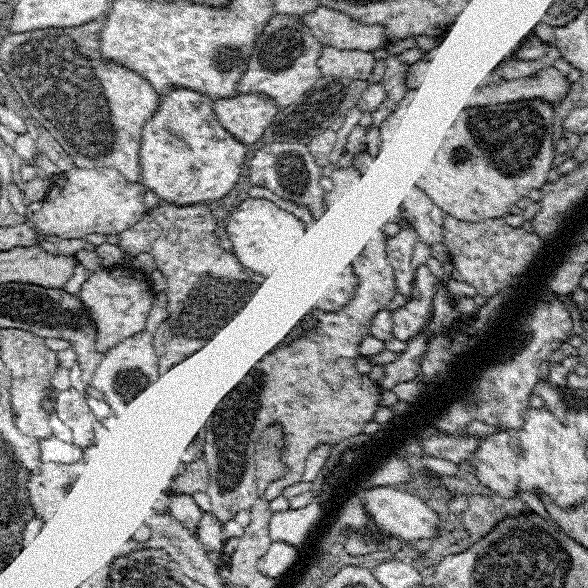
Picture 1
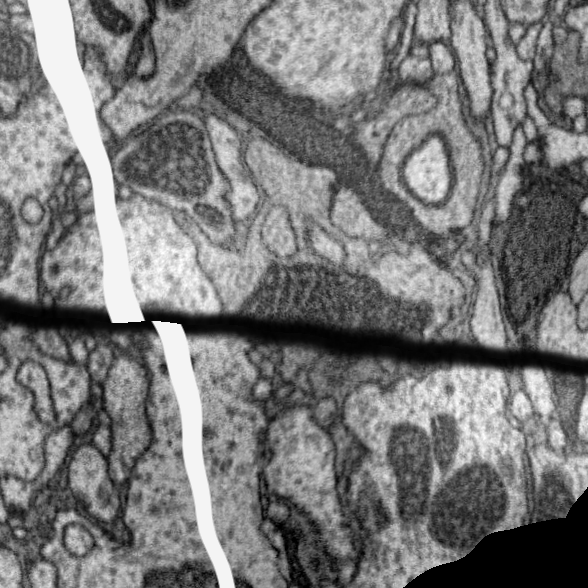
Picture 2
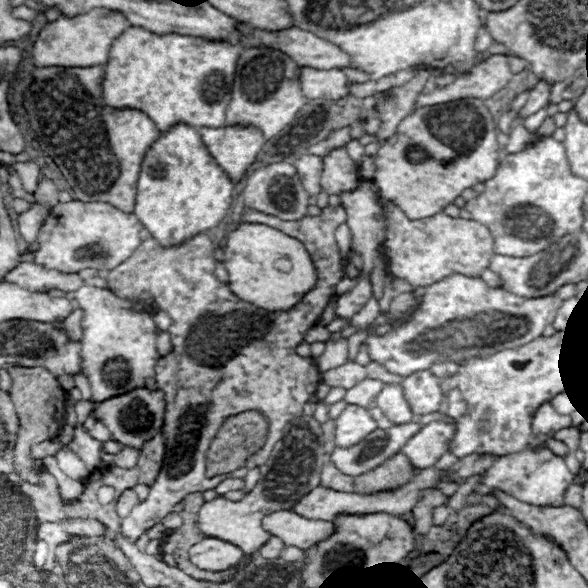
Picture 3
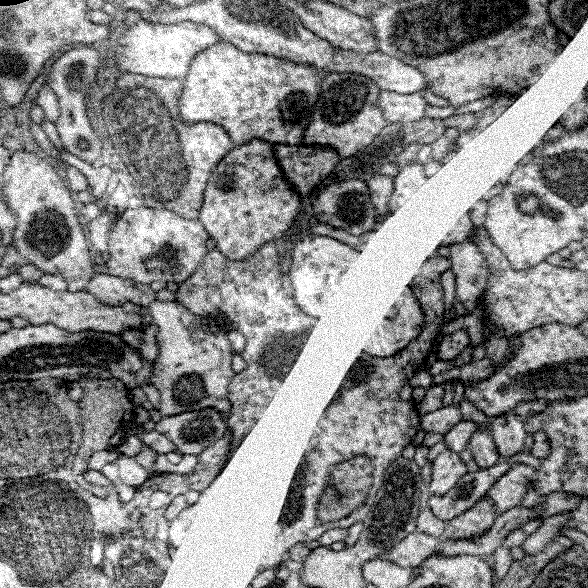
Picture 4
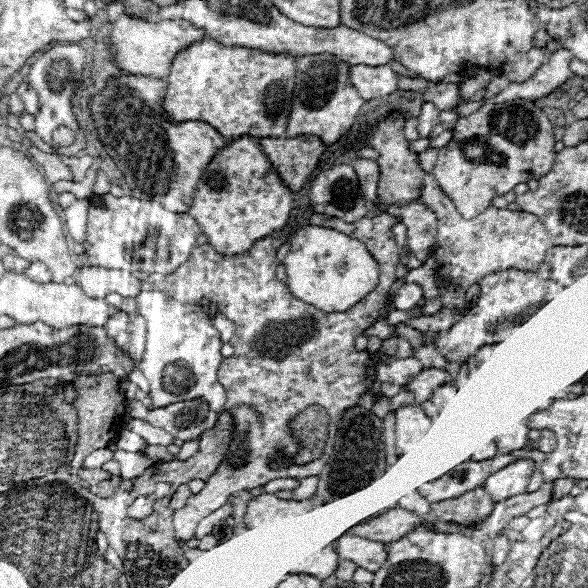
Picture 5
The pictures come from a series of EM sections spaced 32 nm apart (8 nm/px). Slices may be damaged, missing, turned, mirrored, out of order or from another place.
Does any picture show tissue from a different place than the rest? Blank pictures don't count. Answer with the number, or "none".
2

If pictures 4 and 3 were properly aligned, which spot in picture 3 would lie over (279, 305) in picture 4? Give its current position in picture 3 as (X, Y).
(211, 290)

